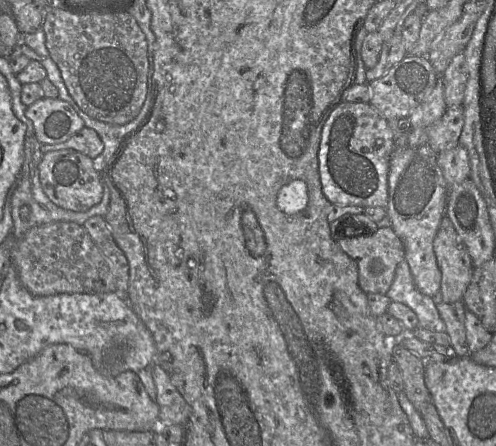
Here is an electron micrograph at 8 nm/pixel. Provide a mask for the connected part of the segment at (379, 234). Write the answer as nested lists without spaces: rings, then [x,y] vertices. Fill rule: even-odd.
[[[378,228],[370,236],[339,238],[335,241],[340,249],[357,263],[360,289],[366,294],[386,294],[394,280],[397,266],[405,259],[403,244],[393,229]]]

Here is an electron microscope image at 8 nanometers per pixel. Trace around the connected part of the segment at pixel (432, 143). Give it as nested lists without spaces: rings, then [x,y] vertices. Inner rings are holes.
[[[462,106],[447,107],[443,116],[433,124],[424,127],[427,144],[436,153],[454,148],[464,125]]]

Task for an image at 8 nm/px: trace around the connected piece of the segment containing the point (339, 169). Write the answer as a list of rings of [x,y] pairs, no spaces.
[[[340,102],[323,124],[318,150],[319,177],[328,201],[337,205],[385,208],[389,160],[394,147],[388,121],[370,103]]]

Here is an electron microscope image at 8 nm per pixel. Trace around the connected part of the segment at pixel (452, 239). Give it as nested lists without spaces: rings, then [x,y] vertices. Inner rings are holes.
[[[447,215],[441,220],[433,249],[441,272],[439,295],[434,299],[444,303],[461,302],[474,267]]]

